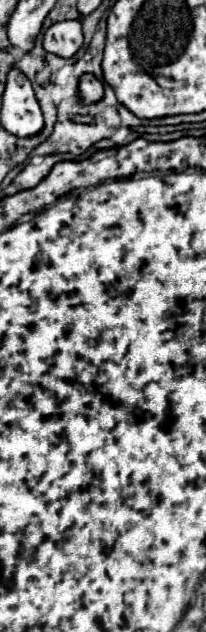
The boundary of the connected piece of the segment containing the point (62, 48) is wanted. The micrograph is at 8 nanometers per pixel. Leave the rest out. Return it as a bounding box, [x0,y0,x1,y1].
[43,20,83,57]

